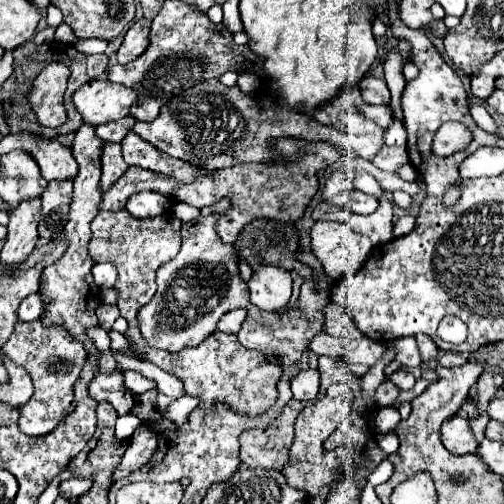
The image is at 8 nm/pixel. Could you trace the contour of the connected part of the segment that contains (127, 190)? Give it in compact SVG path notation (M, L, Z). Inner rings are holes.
M274 140L274 144L278 144L278 152L282 152L282 160L274 160L274 164L240 164L234 168L208 170L210 176L202 176L202 180L194 180L194 184L178 184L178 180L170 180L170 176L158 176L158 172L146 172L146 168L130 166L124 176L102 196L100 210L122 210L134 192L144 190L158 192L166 198L174 196L174 200L196 208L212 206L226 198L230 200L230 208L216 220L216 232L222 242L234 242L240 228L256 218L296 222L312 196L318 192L316 172L328 164L336 164L346 152L338 152L338 148L330 148L330 144L298 144L298 140ZM294 156L298 156L298 160L294 160Z

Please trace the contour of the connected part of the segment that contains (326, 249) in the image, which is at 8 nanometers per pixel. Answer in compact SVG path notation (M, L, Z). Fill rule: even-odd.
M316 222L310 230L310 238L312 254L334 280L358 272L372 250L372 242L366 236L342 222Z

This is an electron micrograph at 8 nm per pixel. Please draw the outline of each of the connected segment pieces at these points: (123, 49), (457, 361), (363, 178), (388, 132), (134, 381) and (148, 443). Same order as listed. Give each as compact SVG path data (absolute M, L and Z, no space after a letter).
M142 18L142 20L136 20L130 30L126 32L124 36L124 42L116 54L116 60L118 64L128 64L132 60L136 60L150 44L150 20Z
M444 352L440 358L438 358L438 364L440 366L460 366L460 364L466 364L468 362L468 356L466 354L456 354L456 352Z
M366 172L356 174L356 178L354 178L354 188L360 190L360 192L366 192L366 194L372 194L372 196L376 196L376 198L382 196L382 188L380 188L380 184L376 182L376 178L374 178L372 174L366 174Z
M394 120L384 130L384 144L388 144L388 146L406 146L406 130L404 130L400 120Z
M125 370L123 374L124 385L134 394L142 394L157 387L154 380L149 380L134 370Z
M140 426L132 434L130 446L122 456L120 466L114 472L114 480L126 478L130 472L140 470L142 466L146 466L146 462L152 458L156 448L158 448L158 434L152 432L152 428L148 428L148 426Z

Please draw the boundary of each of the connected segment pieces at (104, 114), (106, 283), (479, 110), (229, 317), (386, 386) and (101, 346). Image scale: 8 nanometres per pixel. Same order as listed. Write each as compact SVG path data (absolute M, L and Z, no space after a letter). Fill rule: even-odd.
M90 80L74 92L72 100L84 124L100 126L124 118L136 102L136 92L110 80Z
M110 262L96 264L92 268L92 274L94 274L94 284L100 286L100 288L112 288L114 282L116 282L116 276L118 276L114 264L110 264Z
M472 104L472 106L470 106L470 114L472 114L474 122L478 124L478 128L496 134L496 124L494 124L492 116L488 114L488 110L486 110L482 104Z
M243 309L228 312L220 319L216 330L228 334L236 334L241 329L246 316L247 311Z
M384 380L384 382L378 386L374 398L376 398L376 404L378 404L378 406L380 406L380 404L392 404L392 402L398 398L398 388L396 388L394 384L390 384L390 382Z
M100 326L98 328L92 328L88 334L90 334L90 338L94 340L94 344L96 344L96 348L100 352L108 352L110 350L108 348L108 332L104 328L100 328Z

